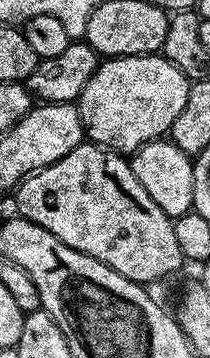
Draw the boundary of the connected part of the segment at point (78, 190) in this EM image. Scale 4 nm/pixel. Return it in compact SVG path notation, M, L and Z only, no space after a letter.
M83 142L75 150L71 150L71 154L59 158L59 162L26 176L17 185L16 196L16 215L35 222L35 226L43 226L43 230L55 234L59 242L111 266L111 270L137 284L149 286L152 280L161 280L164 276L179 271L181 264L183 265L173 220L163 214L163 210L159 210L155 202L151 202L151 194L147 194L139 178L135 178L132 163L120 152L112 152L100 144Z

